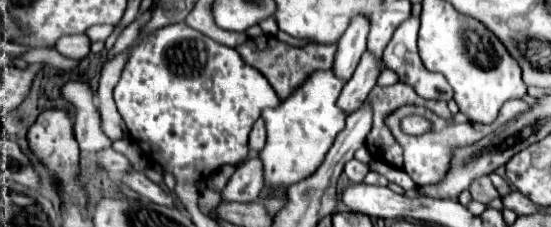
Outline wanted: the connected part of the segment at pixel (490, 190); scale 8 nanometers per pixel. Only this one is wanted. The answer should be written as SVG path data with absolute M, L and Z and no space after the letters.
M488 176L486 178L478 178L478 182L474 182L474 186L470 186L470 194L472 194L474 200L478 200L482 204L488 204L490 200L498 198L498 192L492 186L492 182L490 182Z

